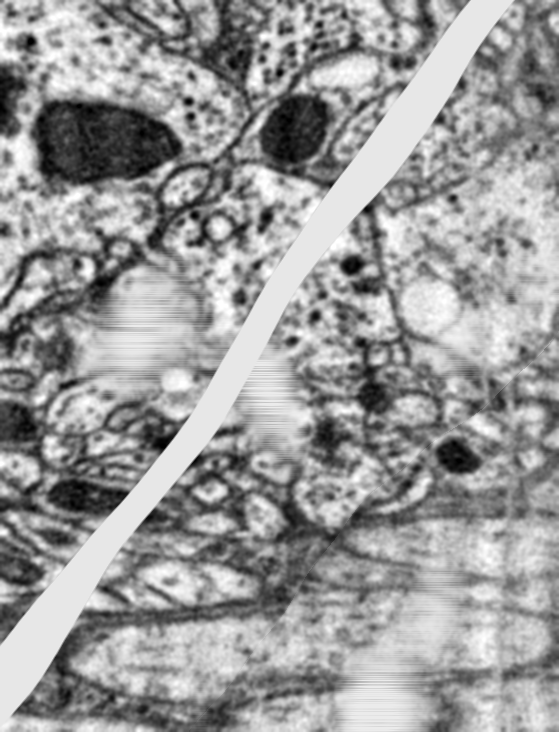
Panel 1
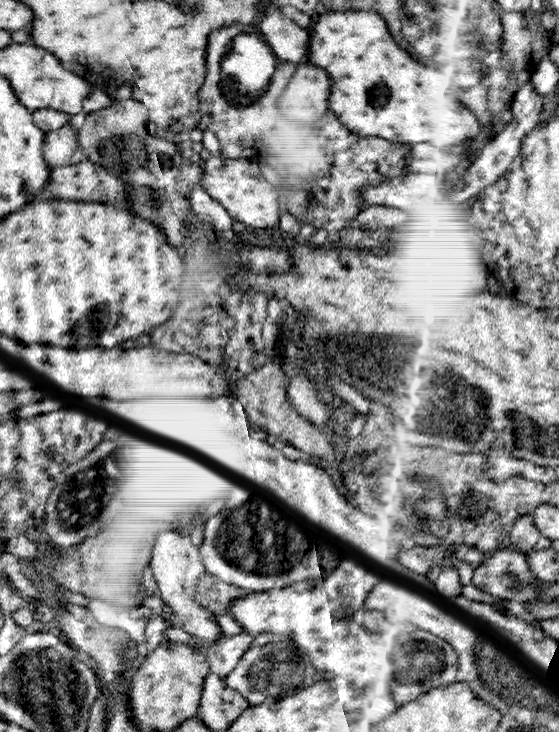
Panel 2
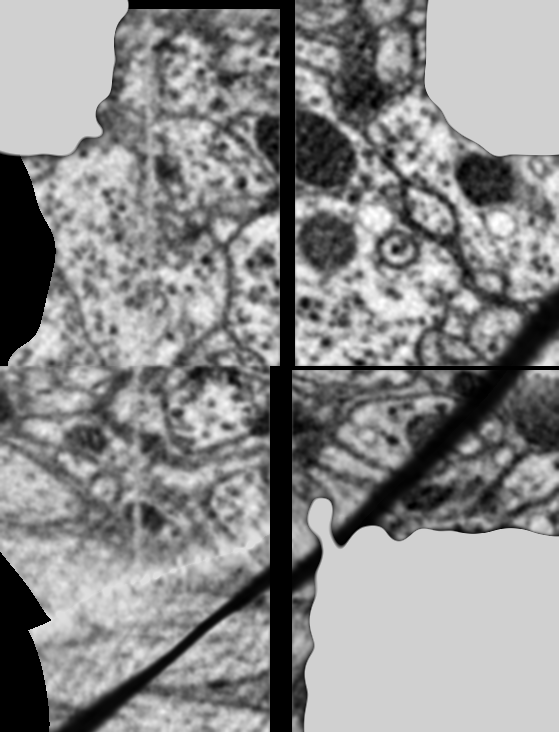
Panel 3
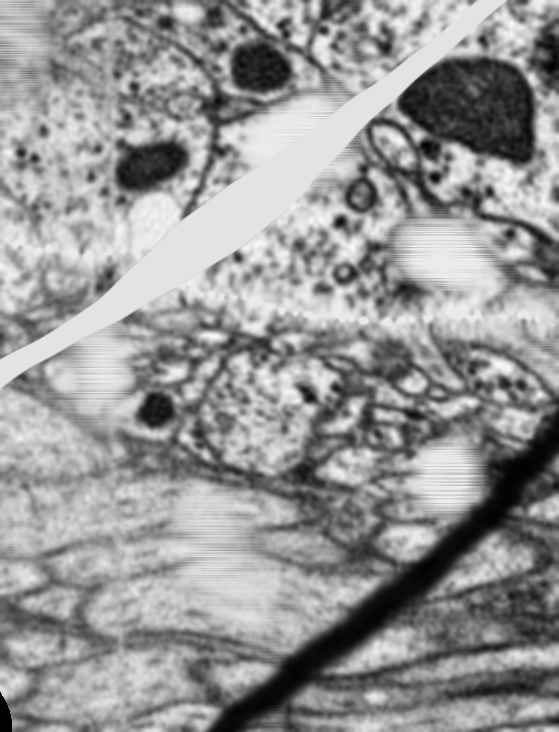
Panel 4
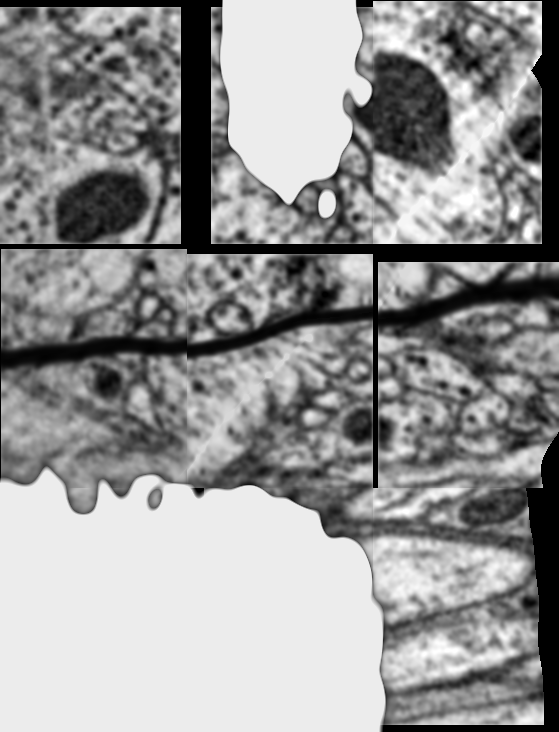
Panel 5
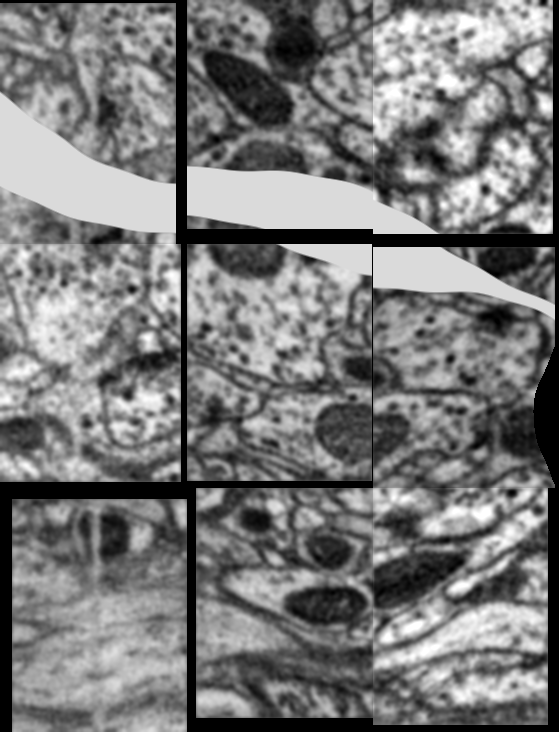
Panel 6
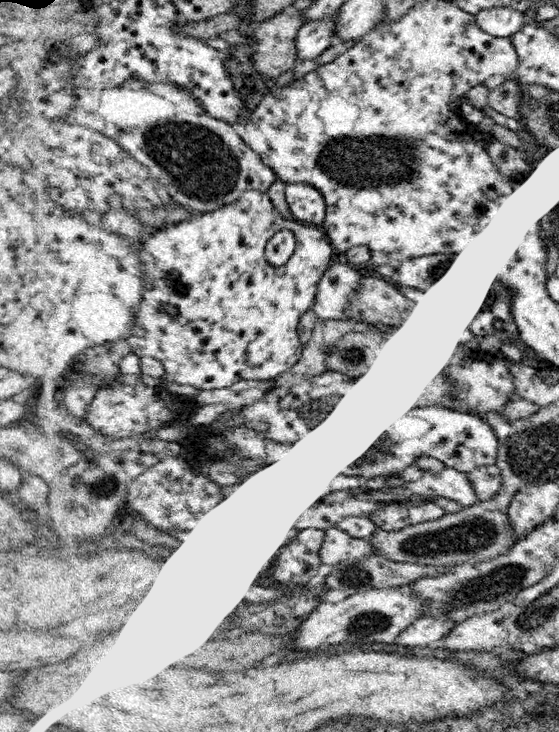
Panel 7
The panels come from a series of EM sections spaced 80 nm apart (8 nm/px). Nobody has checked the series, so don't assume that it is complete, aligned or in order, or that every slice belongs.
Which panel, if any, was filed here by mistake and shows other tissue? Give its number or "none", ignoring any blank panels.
2

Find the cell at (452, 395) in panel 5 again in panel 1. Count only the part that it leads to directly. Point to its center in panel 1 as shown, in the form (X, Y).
(176, 394)

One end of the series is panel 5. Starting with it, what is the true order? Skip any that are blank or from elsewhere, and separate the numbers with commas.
5, 4, 1, 7, 3, 6

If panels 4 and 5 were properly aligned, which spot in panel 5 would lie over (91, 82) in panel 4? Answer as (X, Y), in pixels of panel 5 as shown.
(28, 121)

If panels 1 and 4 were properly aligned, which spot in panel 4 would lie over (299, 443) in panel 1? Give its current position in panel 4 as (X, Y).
(286, 398)

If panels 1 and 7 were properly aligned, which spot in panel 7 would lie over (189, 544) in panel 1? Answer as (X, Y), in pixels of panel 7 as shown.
(384, 571)

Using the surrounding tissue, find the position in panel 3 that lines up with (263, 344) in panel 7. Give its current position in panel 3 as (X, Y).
(373, 345)

